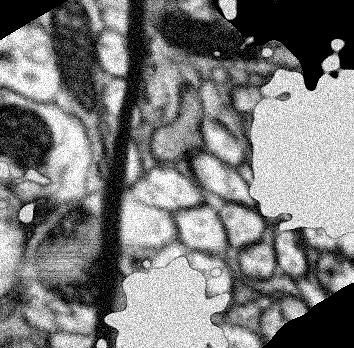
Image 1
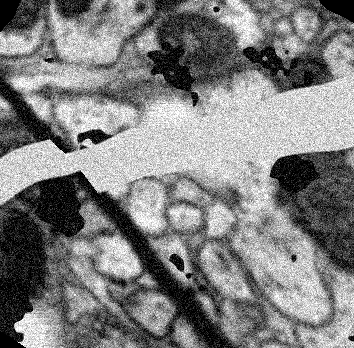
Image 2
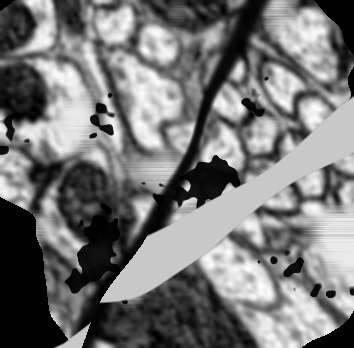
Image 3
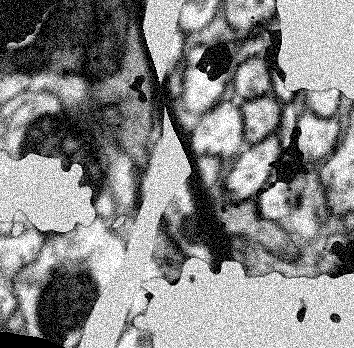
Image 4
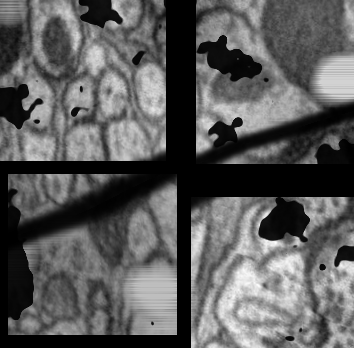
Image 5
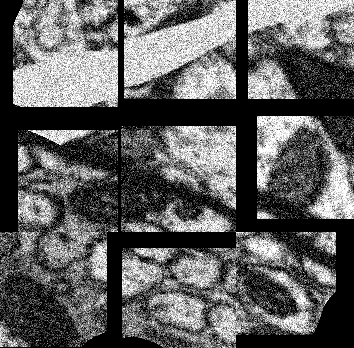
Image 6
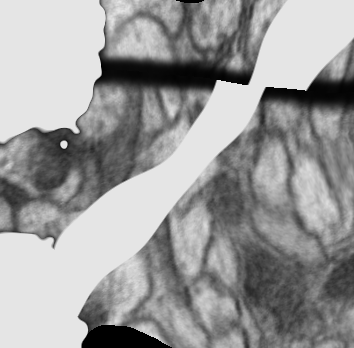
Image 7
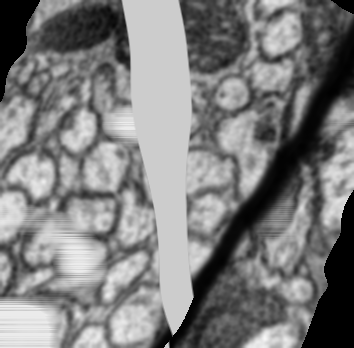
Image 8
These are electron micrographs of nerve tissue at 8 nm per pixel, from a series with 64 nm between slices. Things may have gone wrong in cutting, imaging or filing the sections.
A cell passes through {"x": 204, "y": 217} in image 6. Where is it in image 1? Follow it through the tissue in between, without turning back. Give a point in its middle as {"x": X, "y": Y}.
{"x": 203, "y": 230}

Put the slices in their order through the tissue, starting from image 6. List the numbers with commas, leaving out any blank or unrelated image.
6, 5, 7, 2, 3, 8, 4, 1

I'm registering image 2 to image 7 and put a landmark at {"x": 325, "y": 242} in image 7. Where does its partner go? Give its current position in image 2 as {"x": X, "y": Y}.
{"x": 75, "y": 241}

